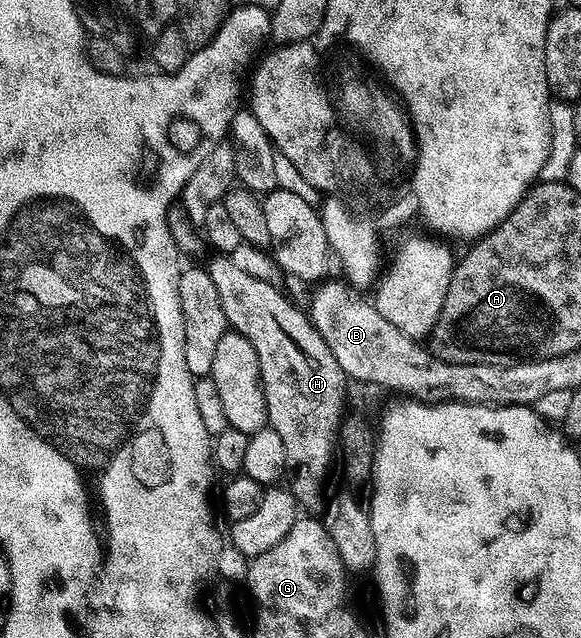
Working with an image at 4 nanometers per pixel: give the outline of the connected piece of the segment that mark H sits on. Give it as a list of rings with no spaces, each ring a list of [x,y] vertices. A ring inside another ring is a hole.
[[[217,254],[207,264],[211,274],[211,282],[215,282],[215,290],[219,290],[219,302],[223,302],[223,314],[226,325],[232,331],[243,334],[251,346],[255,346],[255,354],[259,354],[259,374],[263,394],[267,402],[269,415],[268,427],[275,429],[279,438],[283,438],[283,450],[287,450],[287,465],[294,472],[291,491],[298,505],[322,503],[321,487],[325,484],[325,475],[329,472],[329,463],[335,460],[337,432],[341,429],[341,418],[346,411],[345,384],[347,377],[344,370],[335,362],[335,354],[323,342],[319,330],[309,321],[308,315],[301,312],[276,288],[268,279],[260,280],[252,277],[241,267],[235,266],[232,255]]]

